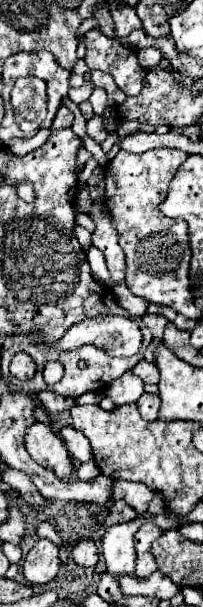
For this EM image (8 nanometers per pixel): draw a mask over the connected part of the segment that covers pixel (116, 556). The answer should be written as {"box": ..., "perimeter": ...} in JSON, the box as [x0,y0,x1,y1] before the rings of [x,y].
{"box":[102,518,142,580],"perimeter":[[[142,518],[110,526],[102,540],[102,554],[106,558],[106,572],[118,580],[122,574],[134,576],[136,550],[134,550],[134,532],[142,526]]]}

